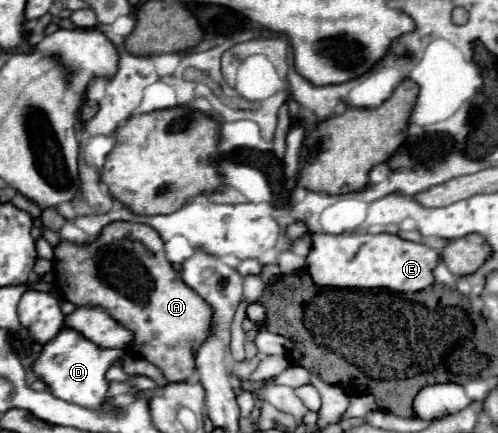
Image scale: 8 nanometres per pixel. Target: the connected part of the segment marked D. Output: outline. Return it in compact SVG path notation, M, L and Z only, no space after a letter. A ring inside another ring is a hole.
M67 328L67 330L61 330L57 338L49 340L43 346L41 354L35 360L33 370L37 372L37 376L41 376L41 380L51 388L51 392L57 398L63 398L67 402L73 402L85 408L99 408L101 406L99 402L103 400L107 390L105 372L121 356L123 356L123 350L103 350L93 342L81 338L81 334L77 334L75 330Z

